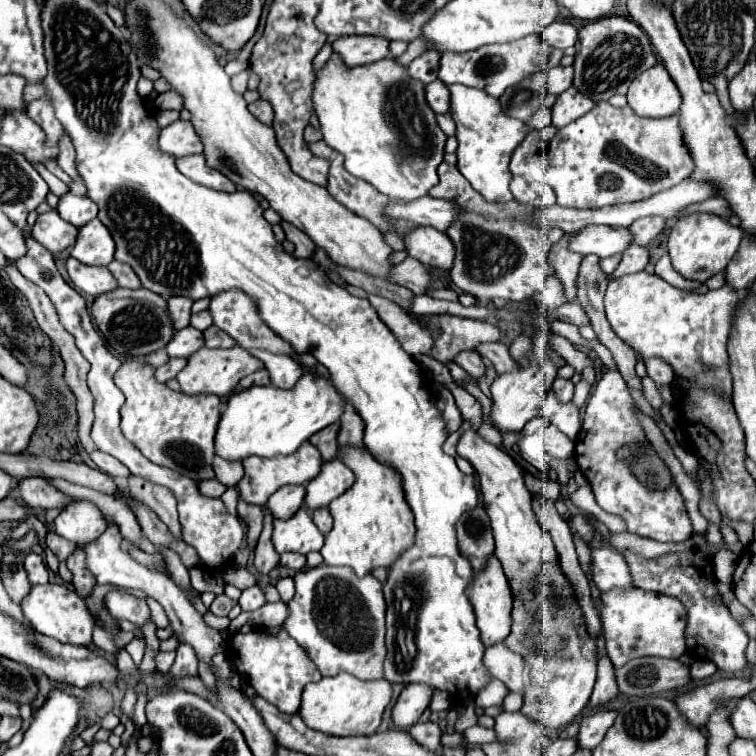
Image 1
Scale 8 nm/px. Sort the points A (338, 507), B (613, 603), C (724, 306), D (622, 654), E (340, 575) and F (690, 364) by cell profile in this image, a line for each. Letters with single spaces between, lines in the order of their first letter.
A
B D
C F
E

